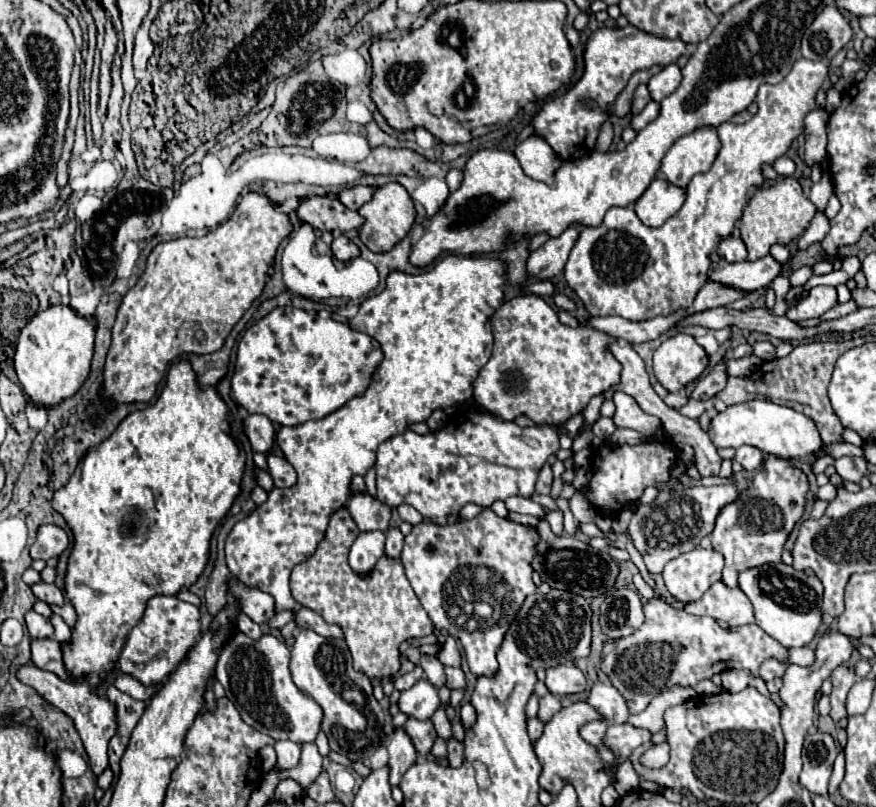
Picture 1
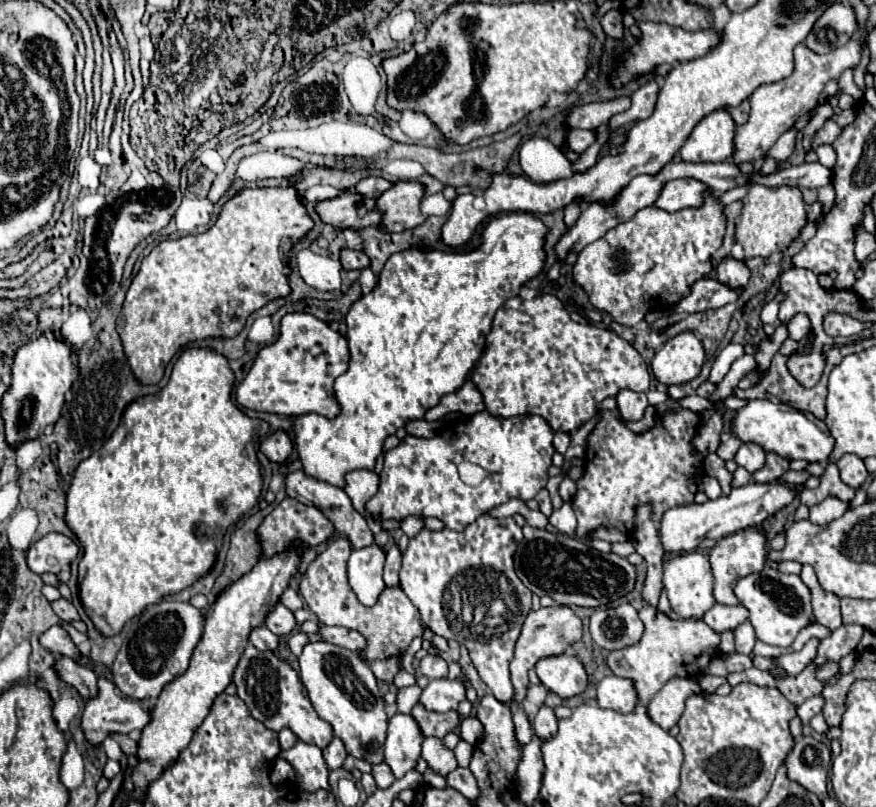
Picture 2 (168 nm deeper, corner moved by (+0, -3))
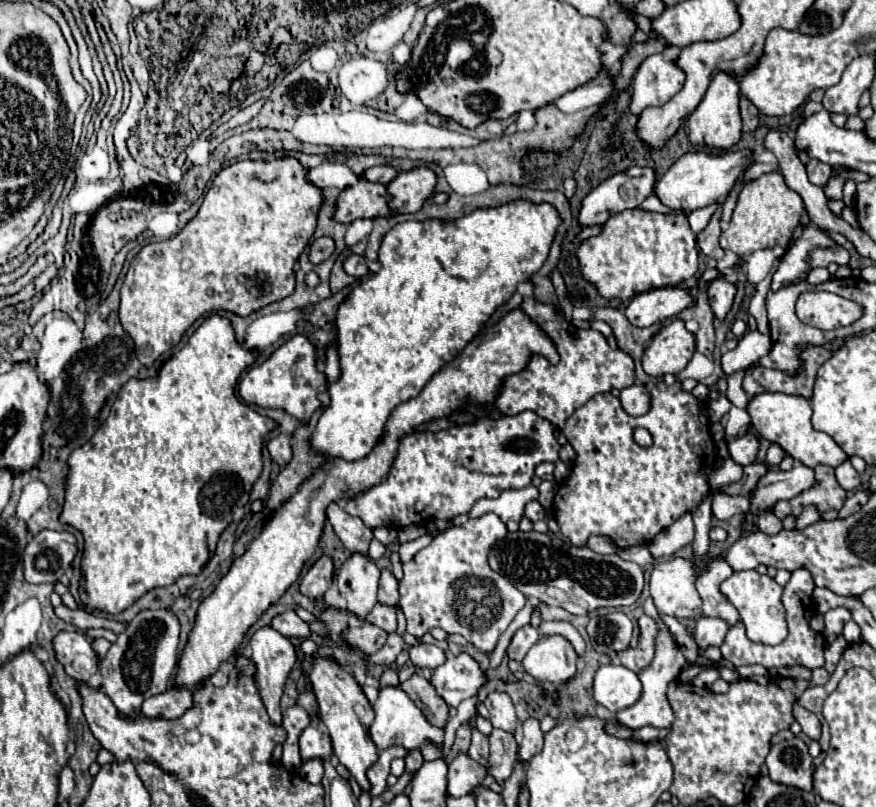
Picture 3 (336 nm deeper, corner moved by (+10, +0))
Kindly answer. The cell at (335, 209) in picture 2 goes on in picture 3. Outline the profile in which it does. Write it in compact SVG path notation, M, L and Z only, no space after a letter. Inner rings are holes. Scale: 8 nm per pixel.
M364 178L356 186L344 188L336 200L336 222L352 222L356 218L378 218L388 216L388 192L384 184L374 184Z

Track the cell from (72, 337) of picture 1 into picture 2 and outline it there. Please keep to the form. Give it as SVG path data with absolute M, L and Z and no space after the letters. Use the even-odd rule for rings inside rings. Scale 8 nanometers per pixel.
M58 335L44 337L22 345L16 351L12 365L12 385L2 397L2 419L6 427L6 445L16 449L24 441L38 439L48 425L54 425L60 417L64 395L78 377L76 355Z

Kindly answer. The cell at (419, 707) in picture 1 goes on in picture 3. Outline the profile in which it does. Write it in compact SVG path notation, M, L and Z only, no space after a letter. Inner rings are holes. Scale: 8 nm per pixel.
M462 652L438 666L430 682L436 694L440 694L448 706L456 708L462 700L476 696L478 688L486 682L486 676L478 668L478 662Z

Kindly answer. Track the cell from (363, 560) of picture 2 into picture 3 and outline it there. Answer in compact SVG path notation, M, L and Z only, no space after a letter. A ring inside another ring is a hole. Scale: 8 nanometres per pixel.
M352 552L350 558L336 572L336 584L340 594L348 602L348 612L354 612L358 618L364 618L376 604L380 570L376 564L360 554Z

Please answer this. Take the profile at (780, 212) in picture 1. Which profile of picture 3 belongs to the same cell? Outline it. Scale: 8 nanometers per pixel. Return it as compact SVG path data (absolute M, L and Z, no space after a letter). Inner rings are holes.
M780 172L764 174L752 182L746 182L740 190L738 204L734 208L730 224L720 236L720 246L730 248L738 256L750 256L756 250L786 246L800 224L800 214L804 210L802 198L790 190Z

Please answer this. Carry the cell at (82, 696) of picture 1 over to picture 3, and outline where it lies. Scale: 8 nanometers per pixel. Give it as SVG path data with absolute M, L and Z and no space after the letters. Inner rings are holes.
M168 688L164 694L156 694L156 698L148 698L142 706L142 718L164 718L174 720L180 718L192 706L192 692Z

